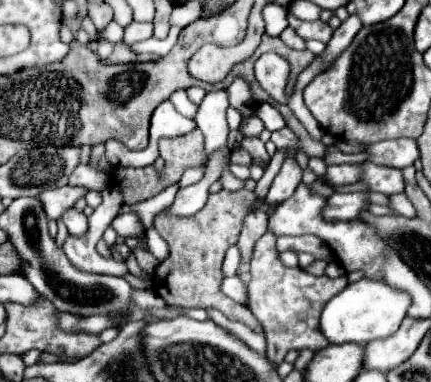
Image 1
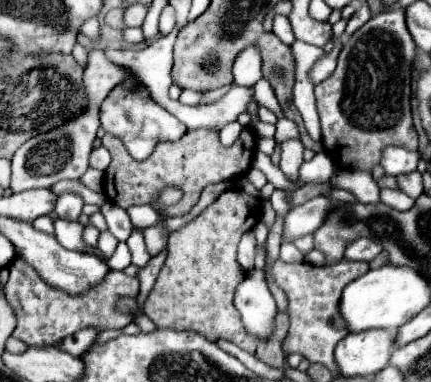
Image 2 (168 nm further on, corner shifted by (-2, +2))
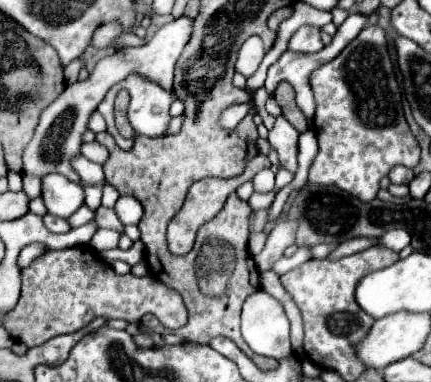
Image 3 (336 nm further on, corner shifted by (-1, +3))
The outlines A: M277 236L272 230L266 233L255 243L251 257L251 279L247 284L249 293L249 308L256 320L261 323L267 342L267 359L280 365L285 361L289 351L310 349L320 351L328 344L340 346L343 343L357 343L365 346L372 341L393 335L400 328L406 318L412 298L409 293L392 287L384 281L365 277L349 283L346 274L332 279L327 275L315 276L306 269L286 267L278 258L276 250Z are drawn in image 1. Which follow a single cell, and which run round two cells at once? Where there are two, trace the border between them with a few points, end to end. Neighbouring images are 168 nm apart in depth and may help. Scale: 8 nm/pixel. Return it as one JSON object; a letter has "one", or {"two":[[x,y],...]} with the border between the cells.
{"A":{"two":[[348,284],[323,307],[320,313],[319,330],[329,343]]}}

